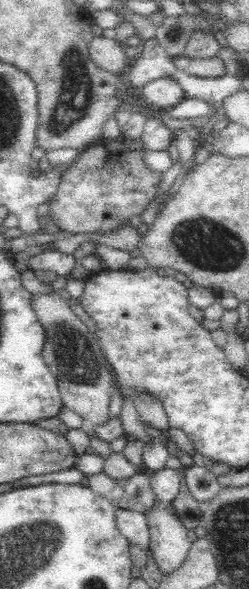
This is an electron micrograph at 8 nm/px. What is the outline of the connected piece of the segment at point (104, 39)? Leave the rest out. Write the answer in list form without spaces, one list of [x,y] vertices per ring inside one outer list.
[[[112,34],[94,38],[89,50],[93,62],[114,75],[121,73],[131,60],[125,55],[123,43],[116,41]]]

